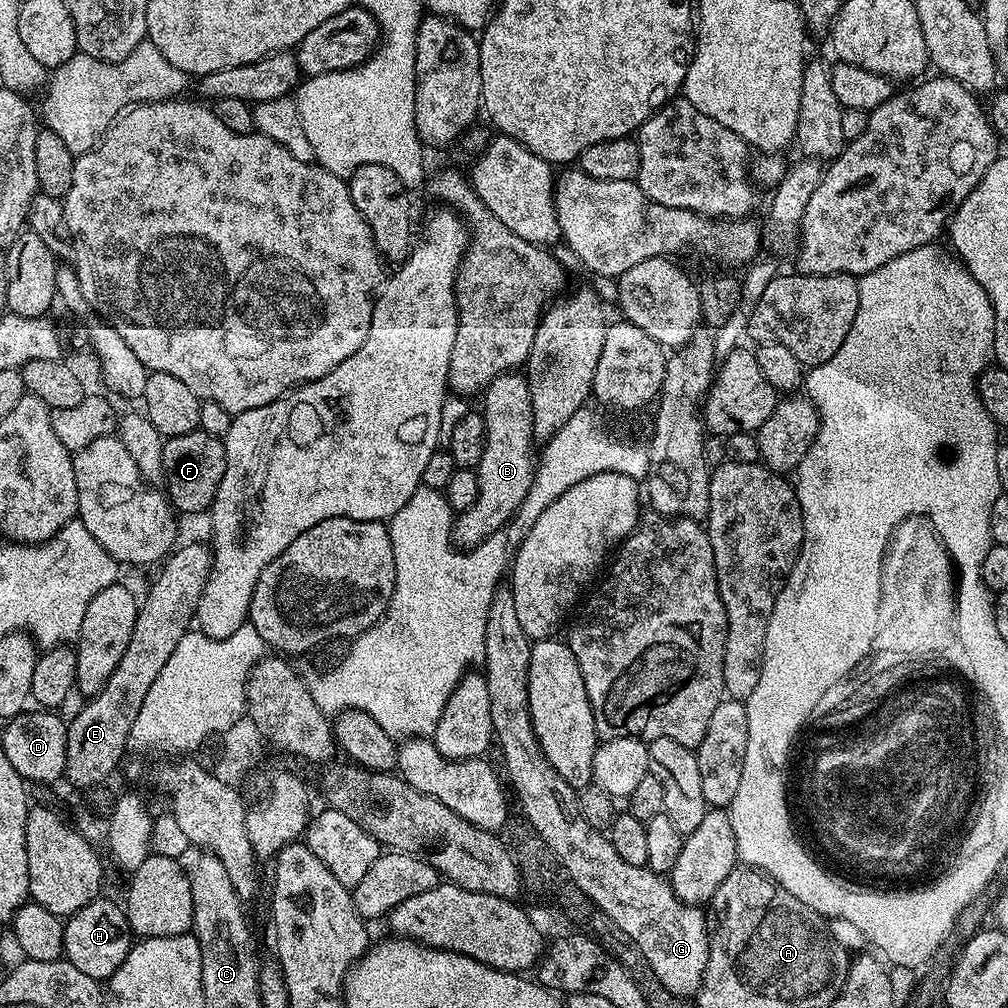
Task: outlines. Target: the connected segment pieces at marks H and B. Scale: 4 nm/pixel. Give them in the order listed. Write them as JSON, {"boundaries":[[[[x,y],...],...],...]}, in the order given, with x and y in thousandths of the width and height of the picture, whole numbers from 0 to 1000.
{"boundaries":[[[[96,891],[90,893],[81,903],[72,905],[63,913],[63,947],[63,951],[68,952],[81,966],[89,966],[89,970],[106,974],[125,954],[125,946],[129,946],[133,936],[133,926],[127,918],[124,902],[114,897],[111,893]]],[[[515,368],[498,371],[480,386],[478,396],[482,446],[478,450],[476,463],[471,465],[474,494],[470,494],[470,502],[451,513],[448,521],[448,535],[457,545],[474,543],[479,536],[486,535],[495,524],[497,527],[503,521],[518,502],[532,468],[530,444],[528,448],[528,400],[523,376]]]]}

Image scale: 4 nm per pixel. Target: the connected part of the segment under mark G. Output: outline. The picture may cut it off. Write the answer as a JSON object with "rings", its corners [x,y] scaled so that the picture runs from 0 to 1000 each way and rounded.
{"rings":[[[497,581],[492,584],[482,611],[480,636],[482,645],[478,666],[486,685],[486,712],[490,734],[494,742],[496,738],[496,746],[500,749],[500,762],[504,765],[505,774],[503,777],[506,782],[506,777],[508,777],[508,782],[512,785],[512,794],[516,797],[521,812],[525,813],[526,821],[541,833],[549,850],[563,863],[563,872],[570,875],[573,883],[577,883],[577,887],[581,887],[588,902],[592,906],[596,905],[604,913],[603,917],[606,920],[625,927],[637,942],[637,946],[641,948],[646,967],[654,973],[655,977],[666,987],[678,990],[689,989],[700,962],[704,932],[703,910],[697,900],[678,897],[669,887],[666,876],[656,866],[647,865],[642,860],[625,859],[625,855],[620,855],[613,848],[613,843],[609,843],[602,828],[594,821],[587,821],[585,815],[581,815],[581,812],[575,808],[575,791],[572,783],[563,779],[554,768],[554,764],[550,764],[550,760],[542,756],[542,748],[538,748],[538,740],[530,728],[524,699],[526,645],[529,636],[524,634],[522,625],[518,625],[518,620],[514,618],[514,608],[510,602],[510,589],[507,582]]]}

